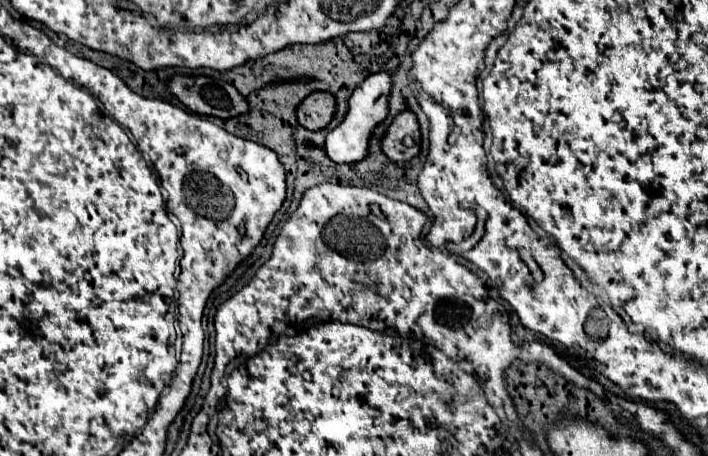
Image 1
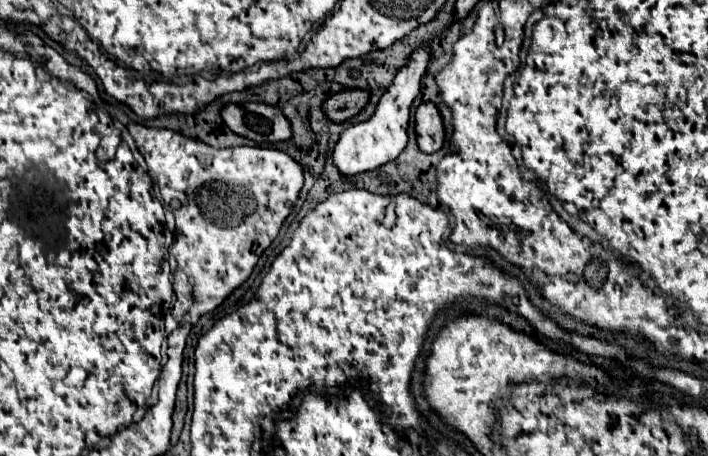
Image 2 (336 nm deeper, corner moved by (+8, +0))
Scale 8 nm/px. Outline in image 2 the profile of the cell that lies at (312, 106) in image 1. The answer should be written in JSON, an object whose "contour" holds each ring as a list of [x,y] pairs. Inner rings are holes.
{"contour":[[[344,90],[334,94],[324,102],[324,112],[332,122],[346,122],[348,118],[360,114],[360,110],[368,104],[370,94],[366,90]]]}

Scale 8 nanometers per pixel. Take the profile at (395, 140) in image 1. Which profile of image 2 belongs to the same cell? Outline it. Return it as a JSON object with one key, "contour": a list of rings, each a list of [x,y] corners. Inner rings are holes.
{"contour":[[[426,102],[416,110],[416,134],[422,152],[438,152],[444,144],[444,122],[436,104]]]}

